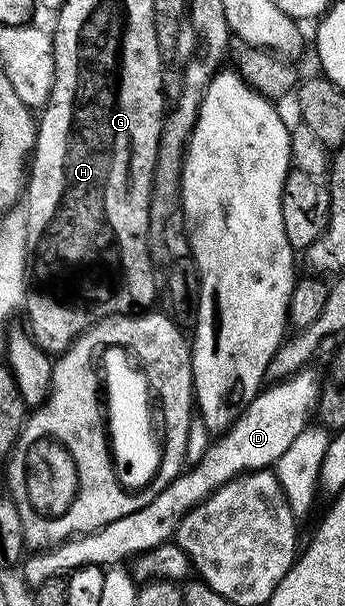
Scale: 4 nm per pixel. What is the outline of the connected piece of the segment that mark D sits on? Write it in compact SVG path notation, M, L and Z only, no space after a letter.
M311 370L296 371L285 379L264 386L229 430L210 444L200 463L180 473L168 487L157 493L157 497L153 497L153 501L141 509L105 525L99 531L66 539L50 549L39 549L28 554L21 563L28 588L37 588L41 581L54 575L70 573L76 567L119 565L145 551L151 551L168 542L179 528L180 521L198 503L204 503L214 491L221 489L221 485L239 475L246 475L248 471L262 471L278 463L285 449L289 449L289 445L293 445L293 441L297 441L299 434L312 422L311 414L316 414L321 384L318 373Z

